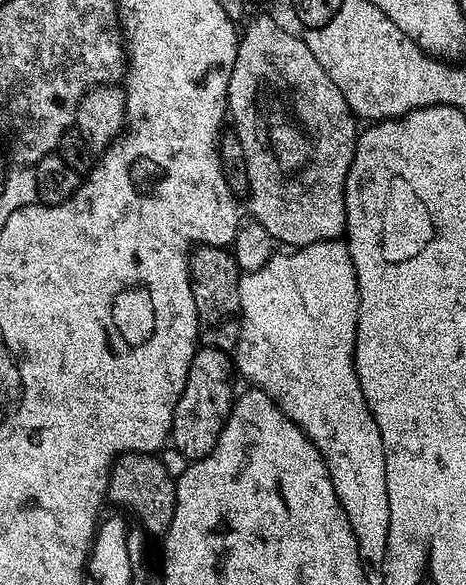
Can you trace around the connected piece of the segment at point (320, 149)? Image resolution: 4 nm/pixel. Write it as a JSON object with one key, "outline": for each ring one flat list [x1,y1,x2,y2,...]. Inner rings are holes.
{"outline":[[252,19,245,24,245,26,247,25,246,31,244,27,238,41,236,65,232,65,232,77,228,81,226,105,229,122,234,122,233,134,237,135,240,145,244,149,246,176,250,182,248,200,250,199,250,211,254,214,251,215,253,222,264,225,264,229,268,229,268,233,274,238,275,244,287,243,287,248,290,249,301,249,313,243,327,243,329,239,341,240,346,234,346,178,350,172,352,157,358,144,359,120,351,111,348,101,344,101,344,93,340,93,340,89,336,89,327,64,323,60,321,63,314,56,313,49,300,36,285,31,274,19]]}

